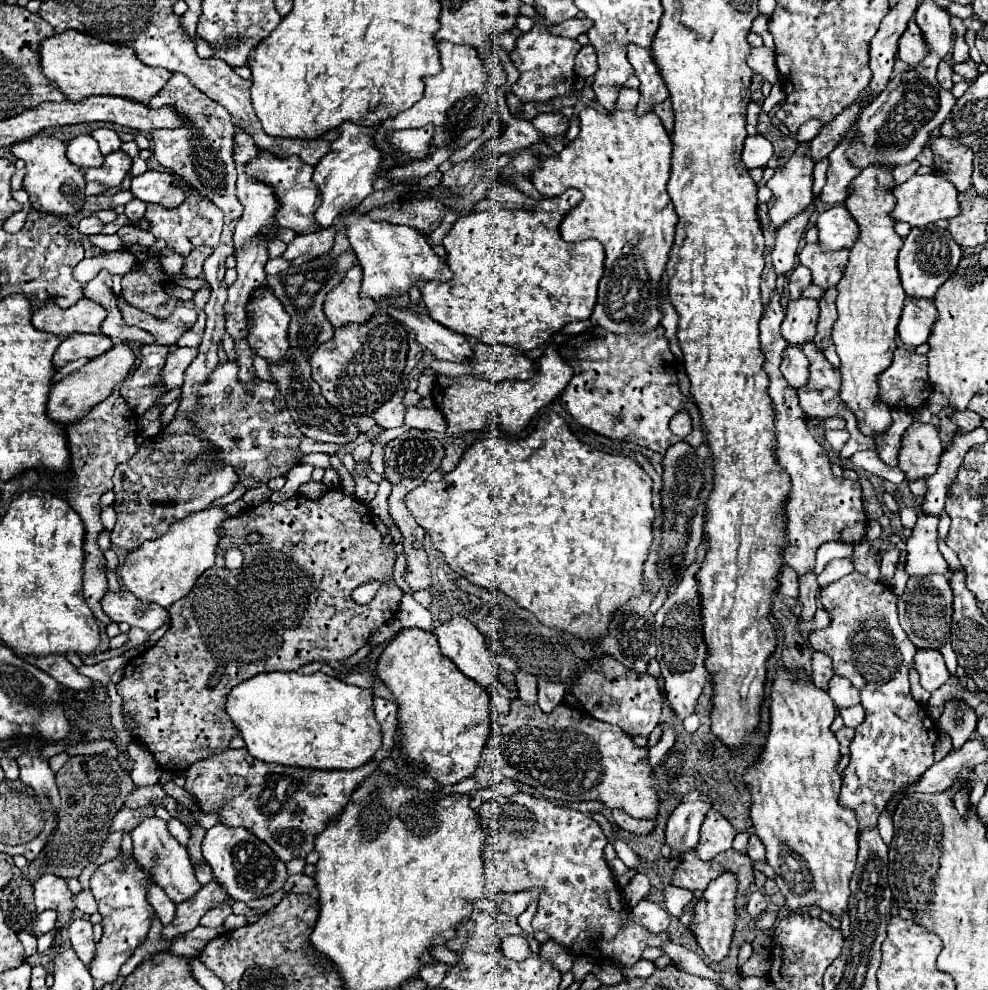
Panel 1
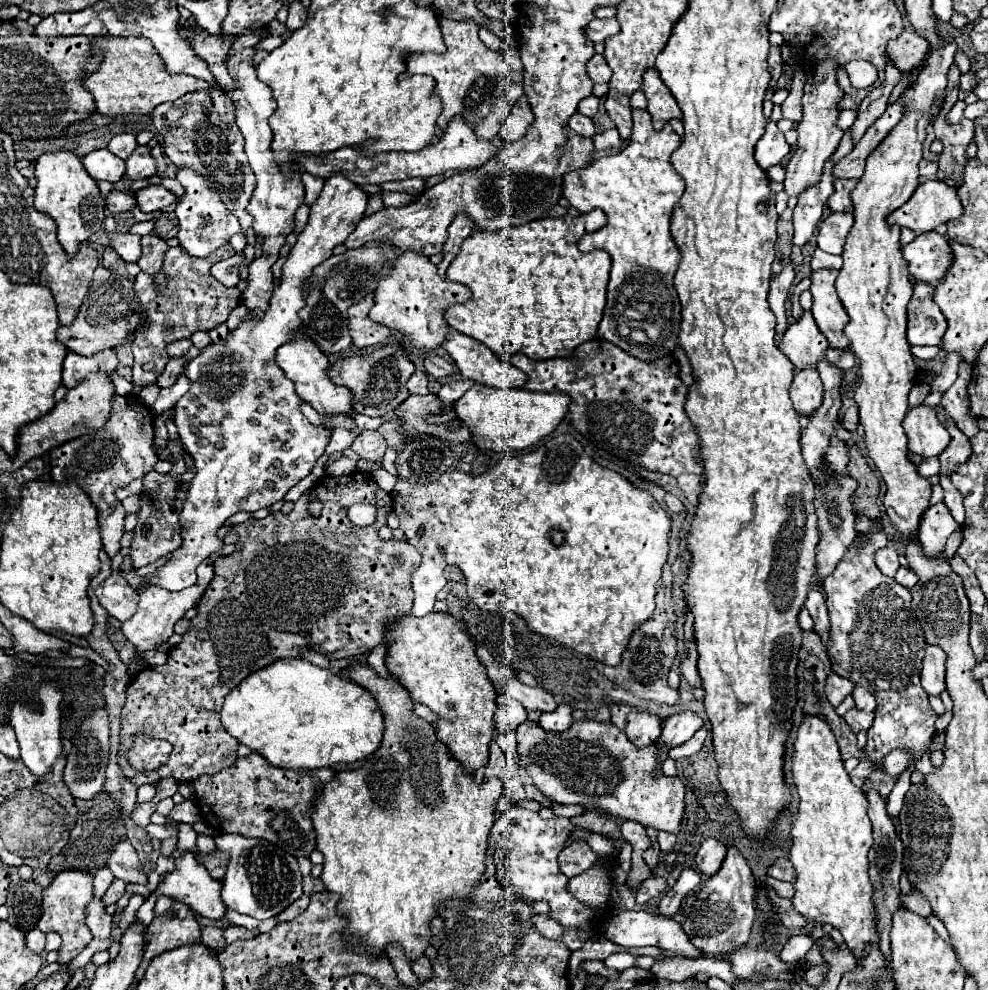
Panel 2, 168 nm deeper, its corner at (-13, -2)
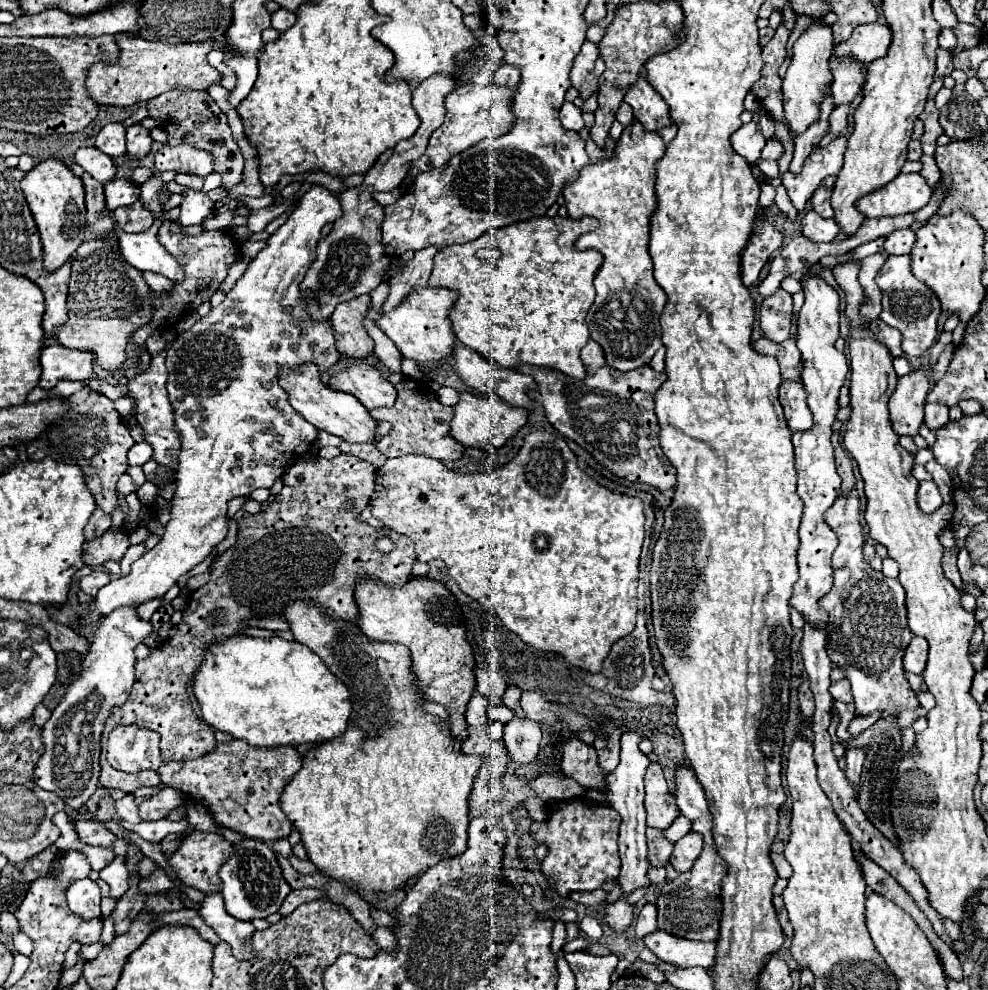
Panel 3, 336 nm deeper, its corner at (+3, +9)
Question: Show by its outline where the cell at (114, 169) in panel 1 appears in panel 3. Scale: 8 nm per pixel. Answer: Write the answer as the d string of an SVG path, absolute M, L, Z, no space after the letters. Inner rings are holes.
M134 124L128 128L128 132L126 132L126 158L140 160L150 152L150 146L152 146L152 138L146 128L142 128L140 124Z

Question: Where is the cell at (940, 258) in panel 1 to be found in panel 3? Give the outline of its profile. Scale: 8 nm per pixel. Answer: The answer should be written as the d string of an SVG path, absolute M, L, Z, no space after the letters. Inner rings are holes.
M902 228L886 236L884 250L888 256L900 256L900 254L910 254L914 244L916 244L916 234L910 228Z

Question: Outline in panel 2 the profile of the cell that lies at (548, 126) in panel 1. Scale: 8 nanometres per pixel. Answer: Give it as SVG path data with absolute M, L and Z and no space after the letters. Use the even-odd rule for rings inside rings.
M576 113L576 115L570 117L568 127L572 131L576 131L578 135L584 135L584 137L594 137L594 133L596 133L594 121L590 117L586 117L586 115L580 115L580 113Z

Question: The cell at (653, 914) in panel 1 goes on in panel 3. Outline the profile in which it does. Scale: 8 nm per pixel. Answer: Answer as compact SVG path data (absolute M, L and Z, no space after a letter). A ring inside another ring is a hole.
M664 930L644 936L644 944L662 960L680 968L702 966L708 968L716 962L716 942L692 942L676 938Z

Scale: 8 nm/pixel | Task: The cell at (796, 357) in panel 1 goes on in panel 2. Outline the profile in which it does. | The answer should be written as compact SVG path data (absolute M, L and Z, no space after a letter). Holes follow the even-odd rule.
M806 369L806 371L796 373L790 387L790 399L794 403L794 409L802 417L806 419L812 417L812 413L822 403L822 381L816 369Z

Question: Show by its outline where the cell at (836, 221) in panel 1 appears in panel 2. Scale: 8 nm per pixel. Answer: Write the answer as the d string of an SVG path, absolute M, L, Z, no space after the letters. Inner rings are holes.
M830 213L822 223L818 231L818 247L826 253L840 255L844 249L844 239L848 231L852 229L854 217L850 213Z

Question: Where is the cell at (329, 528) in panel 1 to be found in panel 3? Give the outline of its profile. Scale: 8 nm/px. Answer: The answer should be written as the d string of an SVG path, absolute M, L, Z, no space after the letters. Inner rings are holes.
M340 454L332 460L316 458L316 460L300 460L296 462L284 476L284 488L276 496L276 500L262 508L258 514L244 514L238 520L238 540L232 548L226 552L218 554L216 560L210 564L210 580L194 590L188 598L184 618L176 628L176 634L168 640L164 640L158 648L150 652L148 658L136 662L136 680L132 686L132 692L128 700L122 706L116 706L110 714L110 718L104 724L102 732L102 754L100 754L100 782L106 788L120 788L126 794L132 794L140 786L158 786L160 784L160 774L154 770L142 770L136 774L128 772L118 772L106 762L106 740L112 728L118 724L136 724L142 728L156 730L160 734L160 750L166 762L170 760L194 760L202 758L204 754L212 752L216 748L216 738L214 730L202 720L200 716L200 706L196 698L190 694L194 676L206 658L208 648L214 644L220 644L228 638L242 636L248 626L244 620L256 618L272 618L284 614L284 608L290 606L292 602L312 602L322 608L322 612L330 618L336 620L346 620L346 622L356 622L358 616L358 606L354 600L354 588L356 584L366 578L374 576L386 586L402 588L404 584L410 582L410 572L416 562L414 554L414 544L390 530L390 528L372 528L366 522L360 520L360 512L370 504L372 492L374 492L374 480L376 480L376 468L356 456L350 454ZM352 498L356 502L354 510L342 510L342 502ZM376 536L390 536L392 542L396 544L394 552L390 554L380 554L374 550L374 540Z

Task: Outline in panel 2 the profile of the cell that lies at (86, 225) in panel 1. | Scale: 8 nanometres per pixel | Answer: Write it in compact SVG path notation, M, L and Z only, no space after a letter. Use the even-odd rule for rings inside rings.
M108 217L104 221L104 231L112 241L112 249L126 261L126 263L138 263L142 257L142 247L140 247L140 235L132 233L118 233L114 217Z

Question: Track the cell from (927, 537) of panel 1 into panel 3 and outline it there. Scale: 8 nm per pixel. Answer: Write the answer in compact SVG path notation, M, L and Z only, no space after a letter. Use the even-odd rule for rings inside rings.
M920 482L918 488L918 506L922 512L932 514L942 506L942 496L934 482Z

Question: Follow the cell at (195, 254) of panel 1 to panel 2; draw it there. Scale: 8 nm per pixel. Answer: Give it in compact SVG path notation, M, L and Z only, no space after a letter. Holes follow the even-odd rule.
M222 245L214 253L206 257L190 257L184 253L182 247L170 247L166 251L166 285L167 288L162 291L162 295L153 296L153 289L149 284L147 276L137 276L134 282L134 291L140 300L140 307L148 308L148 321L152 327L140 327L134 333L132 341L132 353L134 353L134 373L132 373L132 395L140 393L144 385L156 383L158 375L164 371L164 365L168 363L168 353L166 345L176 341L176 339L190 339L192 333L196 331L210 331L212 327L224 323L230 315L230 311L240 303L240 291L236 287L224 287L220 281L216 281L210 275L210 267L222 259L228 259L236 255L232 245ZM154 361L156 371L146 373L142 367L144 363Z

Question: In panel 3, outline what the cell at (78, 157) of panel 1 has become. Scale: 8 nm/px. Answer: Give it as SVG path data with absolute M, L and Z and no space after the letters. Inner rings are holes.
M86 146L86 148L80 148L76 154L74 154L74 162L80 164L90 176L94 176L98 182L108 182L114 178L114 162L108 154L100 152L96 146Z

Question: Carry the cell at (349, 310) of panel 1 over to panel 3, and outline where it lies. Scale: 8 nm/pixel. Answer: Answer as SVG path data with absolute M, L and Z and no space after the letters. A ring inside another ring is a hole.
M356 296L348 302L342 302L336 306L330 322L336 336L338 352L350 358L364 358L372 352L374 342L368 336L362 320L366 316L366 310L370 308L370 296Z

